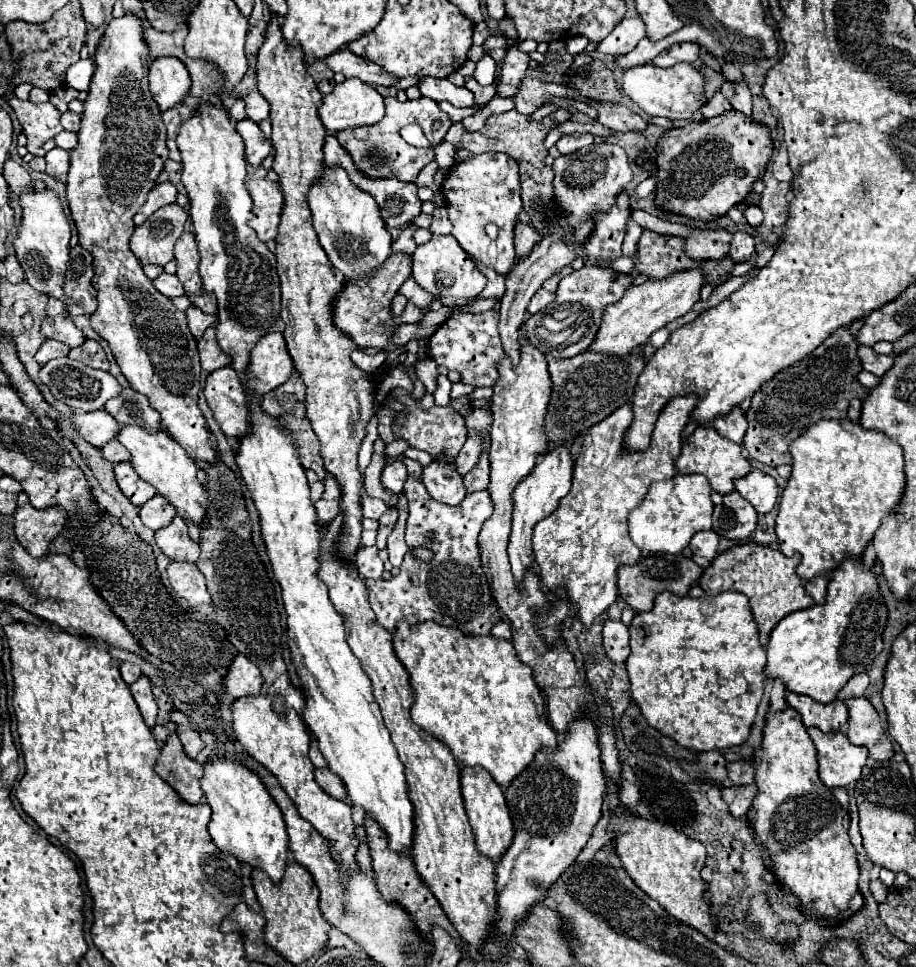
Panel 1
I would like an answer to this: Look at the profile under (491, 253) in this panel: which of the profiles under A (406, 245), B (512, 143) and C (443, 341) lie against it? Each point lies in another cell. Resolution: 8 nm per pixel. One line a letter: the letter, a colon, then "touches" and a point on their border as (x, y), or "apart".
A: apart
B: touches (517, 167)
C: apart

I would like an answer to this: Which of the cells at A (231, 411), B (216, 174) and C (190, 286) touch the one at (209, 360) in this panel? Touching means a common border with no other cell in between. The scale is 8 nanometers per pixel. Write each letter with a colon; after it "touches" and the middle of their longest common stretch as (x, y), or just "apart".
A: touches (220, 367)
B: touches (221, 346)
C: apart

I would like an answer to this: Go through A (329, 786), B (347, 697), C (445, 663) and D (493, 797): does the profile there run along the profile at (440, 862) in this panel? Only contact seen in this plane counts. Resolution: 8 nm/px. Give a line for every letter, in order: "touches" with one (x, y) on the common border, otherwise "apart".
A: apart
B: touches (372, 691)
C: touches (413, 704)
D: touches (468, 820)

